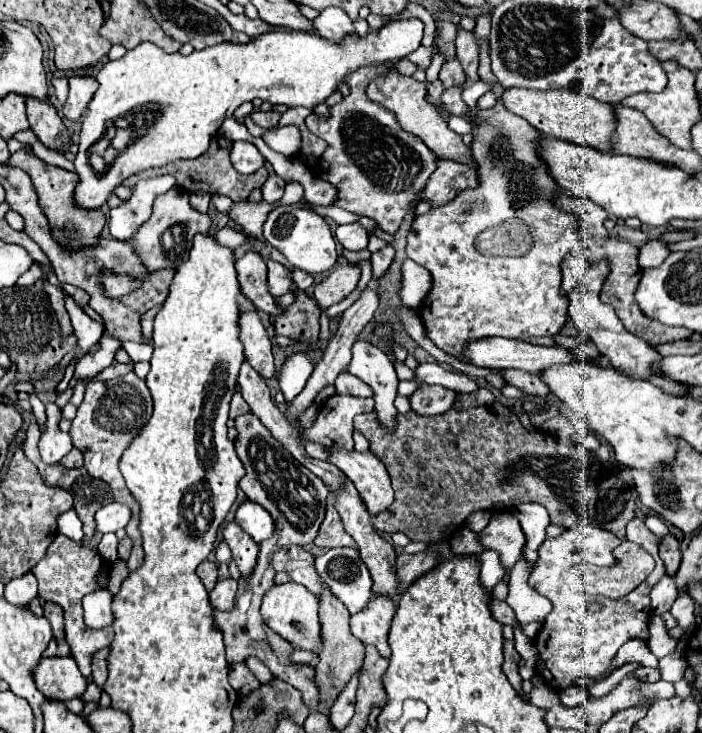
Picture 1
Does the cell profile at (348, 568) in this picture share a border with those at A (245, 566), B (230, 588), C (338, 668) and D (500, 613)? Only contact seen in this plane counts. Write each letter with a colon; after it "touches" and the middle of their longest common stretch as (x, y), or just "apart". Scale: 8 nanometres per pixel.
A: apart
B: apart
C: touches (337, 597)
D: apart

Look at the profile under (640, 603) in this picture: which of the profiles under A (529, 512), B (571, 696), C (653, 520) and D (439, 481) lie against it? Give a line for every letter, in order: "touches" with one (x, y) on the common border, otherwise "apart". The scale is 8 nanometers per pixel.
A: touches (537, 552)
B: touches (567, 687)
C: touches (650, 529)
D: touches (577, 524)

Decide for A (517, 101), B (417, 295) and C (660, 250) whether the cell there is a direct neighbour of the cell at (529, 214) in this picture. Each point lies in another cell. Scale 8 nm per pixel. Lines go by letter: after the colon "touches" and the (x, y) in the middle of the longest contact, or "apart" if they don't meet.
A: touches (520, 117)
B: touches (430, 275)
C: apart

